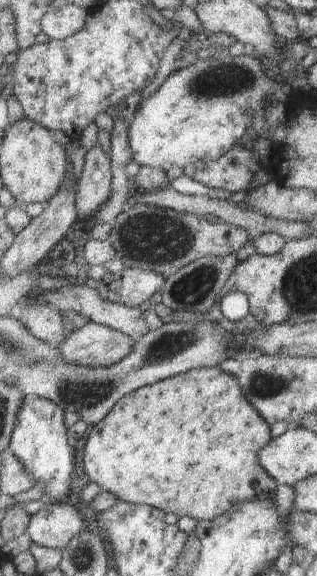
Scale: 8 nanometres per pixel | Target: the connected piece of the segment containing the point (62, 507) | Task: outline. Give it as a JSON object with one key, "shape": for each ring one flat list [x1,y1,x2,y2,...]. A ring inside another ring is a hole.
{"shape":[[73,504,45,505,34,514,27,530,32,544,61,551,83,530,83,518]]}

